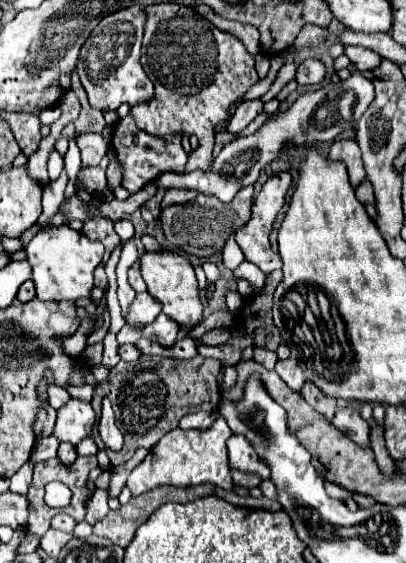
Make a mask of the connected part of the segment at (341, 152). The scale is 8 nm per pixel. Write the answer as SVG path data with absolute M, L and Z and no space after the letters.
M344 138L344 140L336 140L330 146L330 158L332 160L342 160L348 166L348 174L350 174L350 184L356 188L364 178L364 164L362 164L362 156L360 156L360 146L354 138Z

